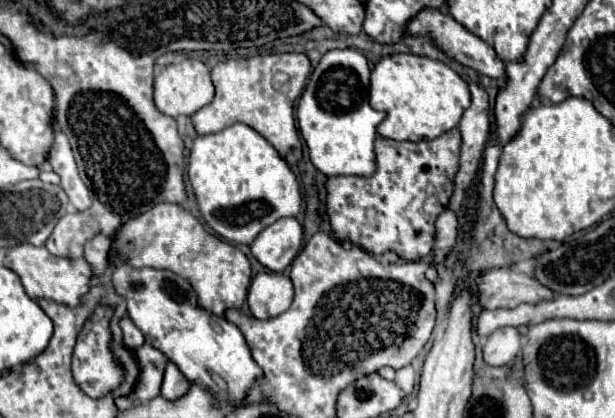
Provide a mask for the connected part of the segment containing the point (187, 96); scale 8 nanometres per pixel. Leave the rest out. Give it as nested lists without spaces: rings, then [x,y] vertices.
[[[183,60],[179,64],[169,64],[155,78],[155,106],[159,112],[171,118],[177,118],[181,114],[195,114],[213,100],[213,92],[215,88],[211,84],[209,68],[201,60]]]

